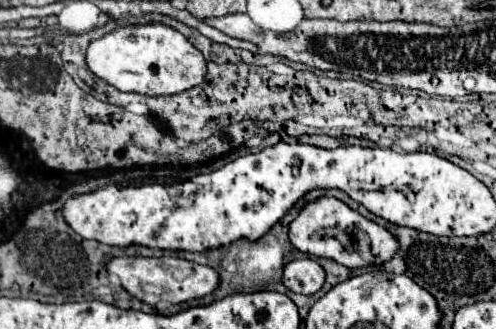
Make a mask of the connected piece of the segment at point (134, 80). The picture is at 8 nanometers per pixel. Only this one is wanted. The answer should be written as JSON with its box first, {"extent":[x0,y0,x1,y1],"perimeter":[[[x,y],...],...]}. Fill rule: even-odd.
{"extent":[86,21,206,95],"perimeter":[[[160,21],[116,27],[100,39],[94,39],[86,51],[88,69],[120,91],[144,95],[174,95],[200,85],[206,77],[202,53],[174,27]]]}

